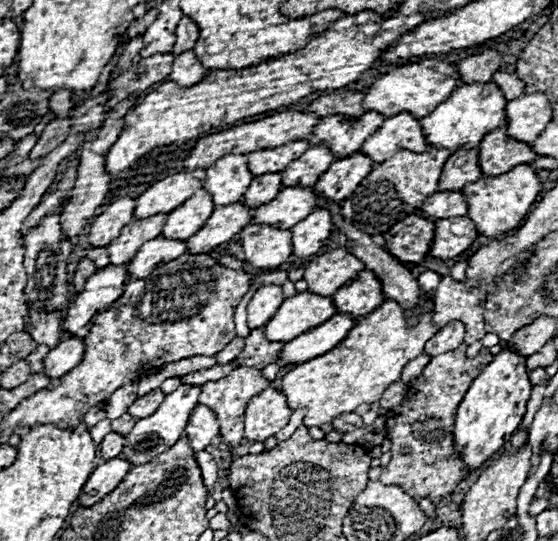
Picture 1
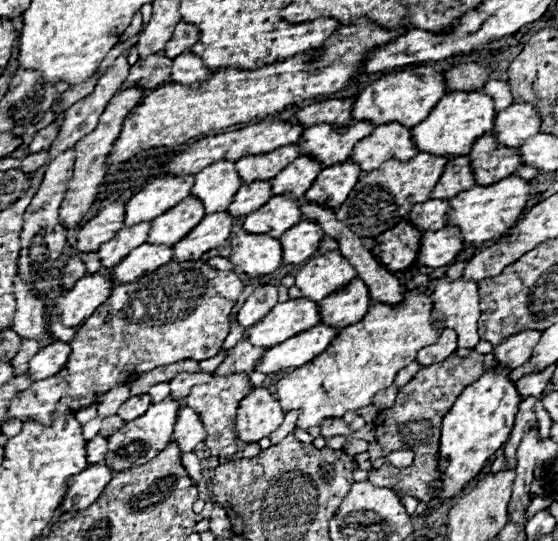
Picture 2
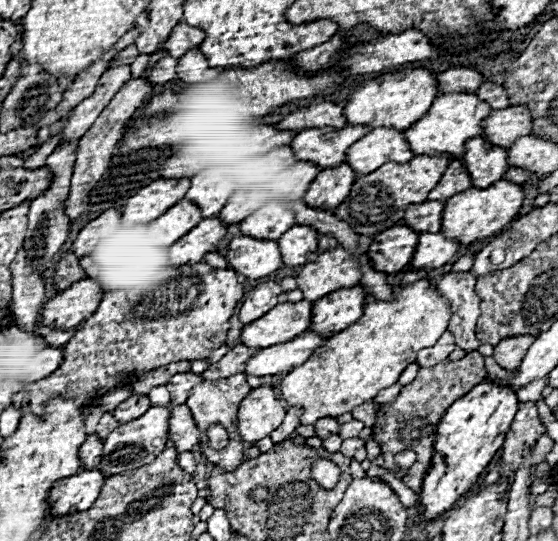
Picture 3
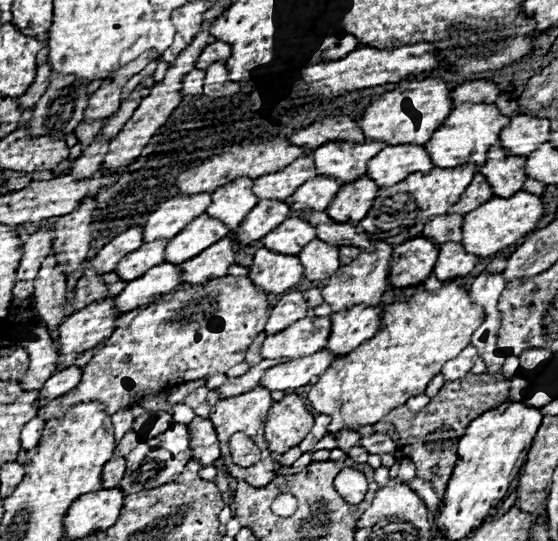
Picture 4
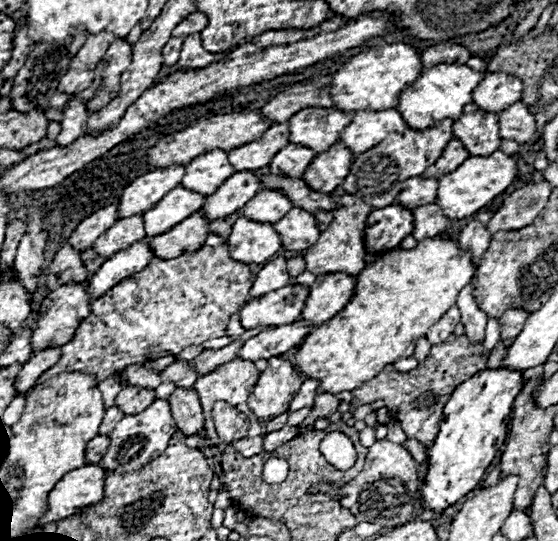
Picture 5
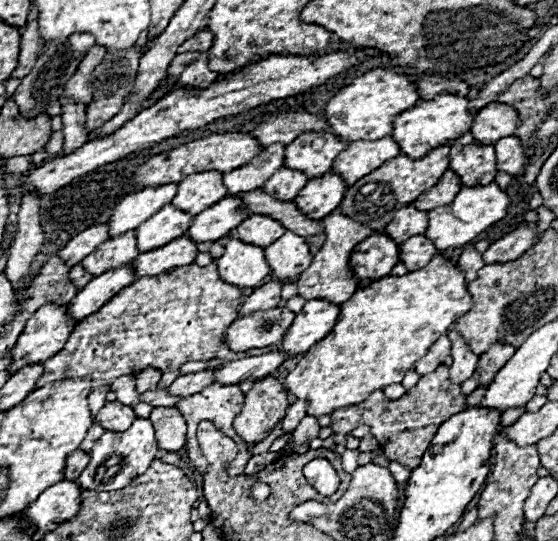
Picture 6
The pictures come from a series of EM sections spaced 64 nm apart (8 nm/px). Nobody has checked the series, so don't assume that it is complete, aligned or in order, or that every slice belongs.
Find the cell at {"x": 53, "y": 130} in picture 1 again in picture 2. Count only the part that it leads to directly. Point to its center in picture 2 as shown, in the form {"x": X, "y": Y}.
{"x": 43, "y": 140}

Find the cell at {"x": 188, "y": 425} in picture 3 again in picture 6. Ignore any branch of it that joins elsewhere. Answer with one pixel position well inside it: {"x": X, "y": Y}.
{"x": 171, "y": 427}

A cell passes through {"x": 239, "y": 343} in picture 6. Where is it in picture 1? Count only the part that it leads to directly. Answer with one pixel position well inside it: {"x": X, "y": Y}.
{"x": 303, "y": 312}

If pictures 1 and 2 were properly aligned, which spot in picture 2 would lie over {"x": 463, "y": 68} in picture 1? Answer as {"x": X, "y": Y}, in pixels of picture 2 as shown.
{"x": 459, "y": 75}

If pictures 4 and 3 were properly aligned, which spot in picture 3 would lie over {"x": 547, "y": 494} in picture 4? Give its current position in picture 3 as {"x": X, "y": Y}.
{"x": 520, "y": 485}

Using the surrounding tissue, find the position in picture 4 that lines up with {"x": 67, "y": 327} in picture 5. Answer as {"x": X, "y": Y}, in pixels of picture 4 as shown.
{"x": 83, "y": 353}

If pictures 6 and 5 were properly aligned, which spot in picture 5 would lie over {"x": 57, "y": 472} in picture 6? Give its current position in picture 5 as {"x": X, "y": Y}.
{"x": 73, "y": 460}

